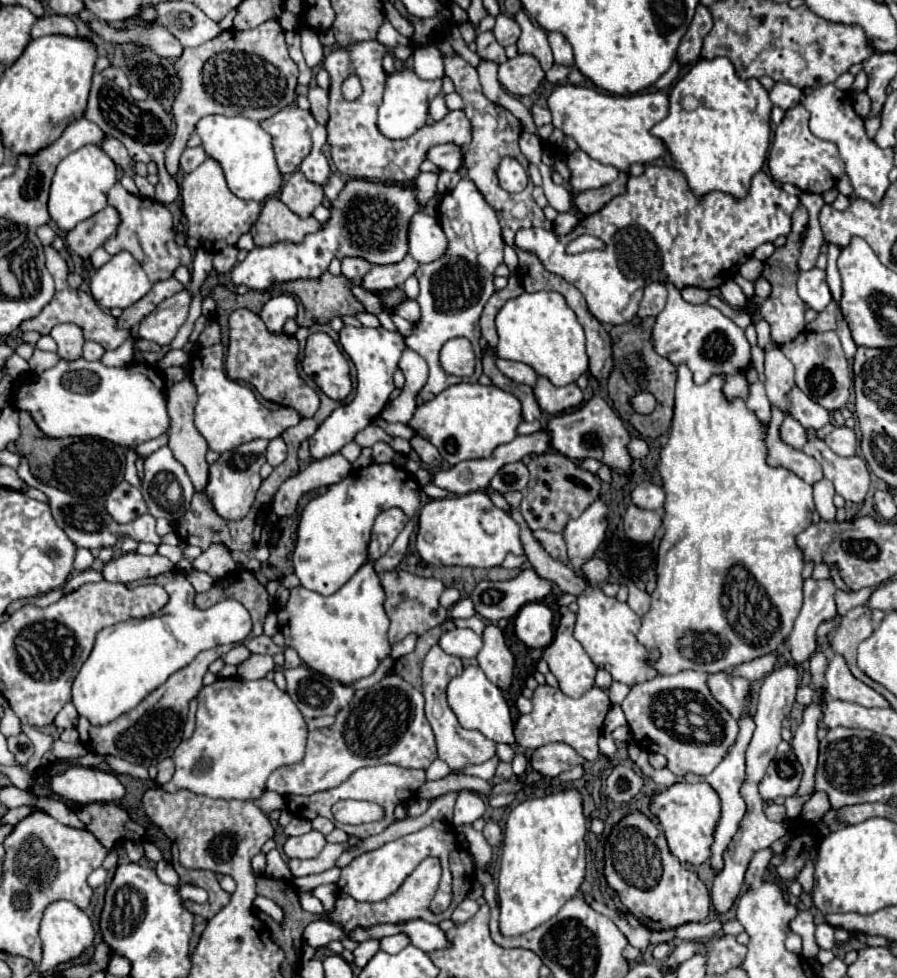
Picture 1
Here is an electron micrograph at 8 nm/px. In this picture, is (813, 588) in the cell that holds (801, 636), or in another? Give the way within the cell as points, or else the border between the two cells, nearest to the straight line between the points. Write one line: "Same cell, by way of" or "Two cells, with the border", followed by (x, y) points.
Same cell, by way of (807, 611)

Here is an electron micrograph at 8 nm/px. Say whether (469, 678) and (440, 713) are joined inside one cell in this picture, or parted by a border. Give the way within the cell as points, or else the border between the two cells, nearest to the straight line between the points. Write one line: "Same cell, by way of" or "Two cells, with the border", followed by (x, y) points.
Two cells, with the border (465, 665), (462, 673), (448, 683), (448, 705), (464, 729), (480, 731), (490, 741), (497, 743)

